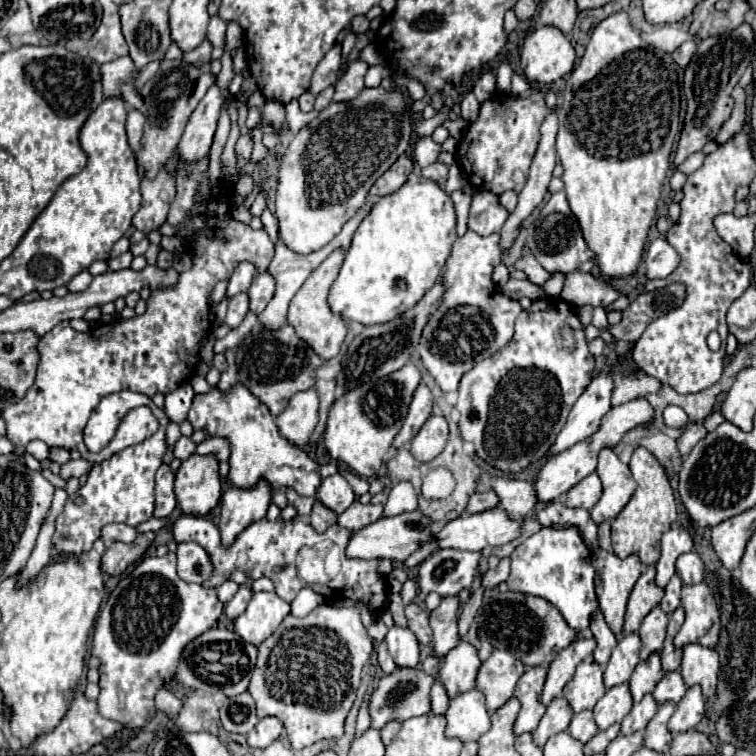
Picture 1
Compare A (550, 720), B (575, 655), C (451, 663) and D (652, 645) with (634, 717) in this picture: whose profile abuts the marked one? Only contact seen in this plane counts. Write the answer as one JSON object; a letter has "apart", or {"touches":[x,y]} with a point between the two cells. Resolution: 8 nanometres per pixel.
{"A":"apart","B":"apart","C":"apart","D":"apart"}

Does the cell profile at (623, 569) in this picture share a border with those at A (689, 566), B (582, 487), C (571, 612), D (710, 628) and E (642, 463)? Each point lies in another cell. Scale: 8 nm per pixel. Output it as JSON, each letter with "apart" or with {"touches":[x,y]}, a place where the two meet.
{"A":"apart","B":"apart","C":{"touches":[597,587]},"D":"apart","E":{"touches":[628,555]}}

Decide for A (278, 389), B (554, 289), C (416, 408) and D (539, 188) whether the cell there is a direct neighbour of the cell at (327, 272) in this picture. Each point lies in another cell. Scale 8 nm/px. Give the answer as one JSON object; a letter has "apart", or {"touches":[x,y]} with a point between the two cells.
{"A":{"touches":[305,341]},"B":"apart","C":"apart","D":"apart"}

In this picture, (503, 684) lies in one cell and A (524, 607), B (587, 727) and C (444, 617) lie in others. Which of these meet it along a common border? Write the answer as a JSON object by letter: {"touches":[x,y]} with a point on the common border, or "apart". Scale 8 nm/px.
{"A":{"touches":[513,655]},"B":"apart","C":"apart"}

